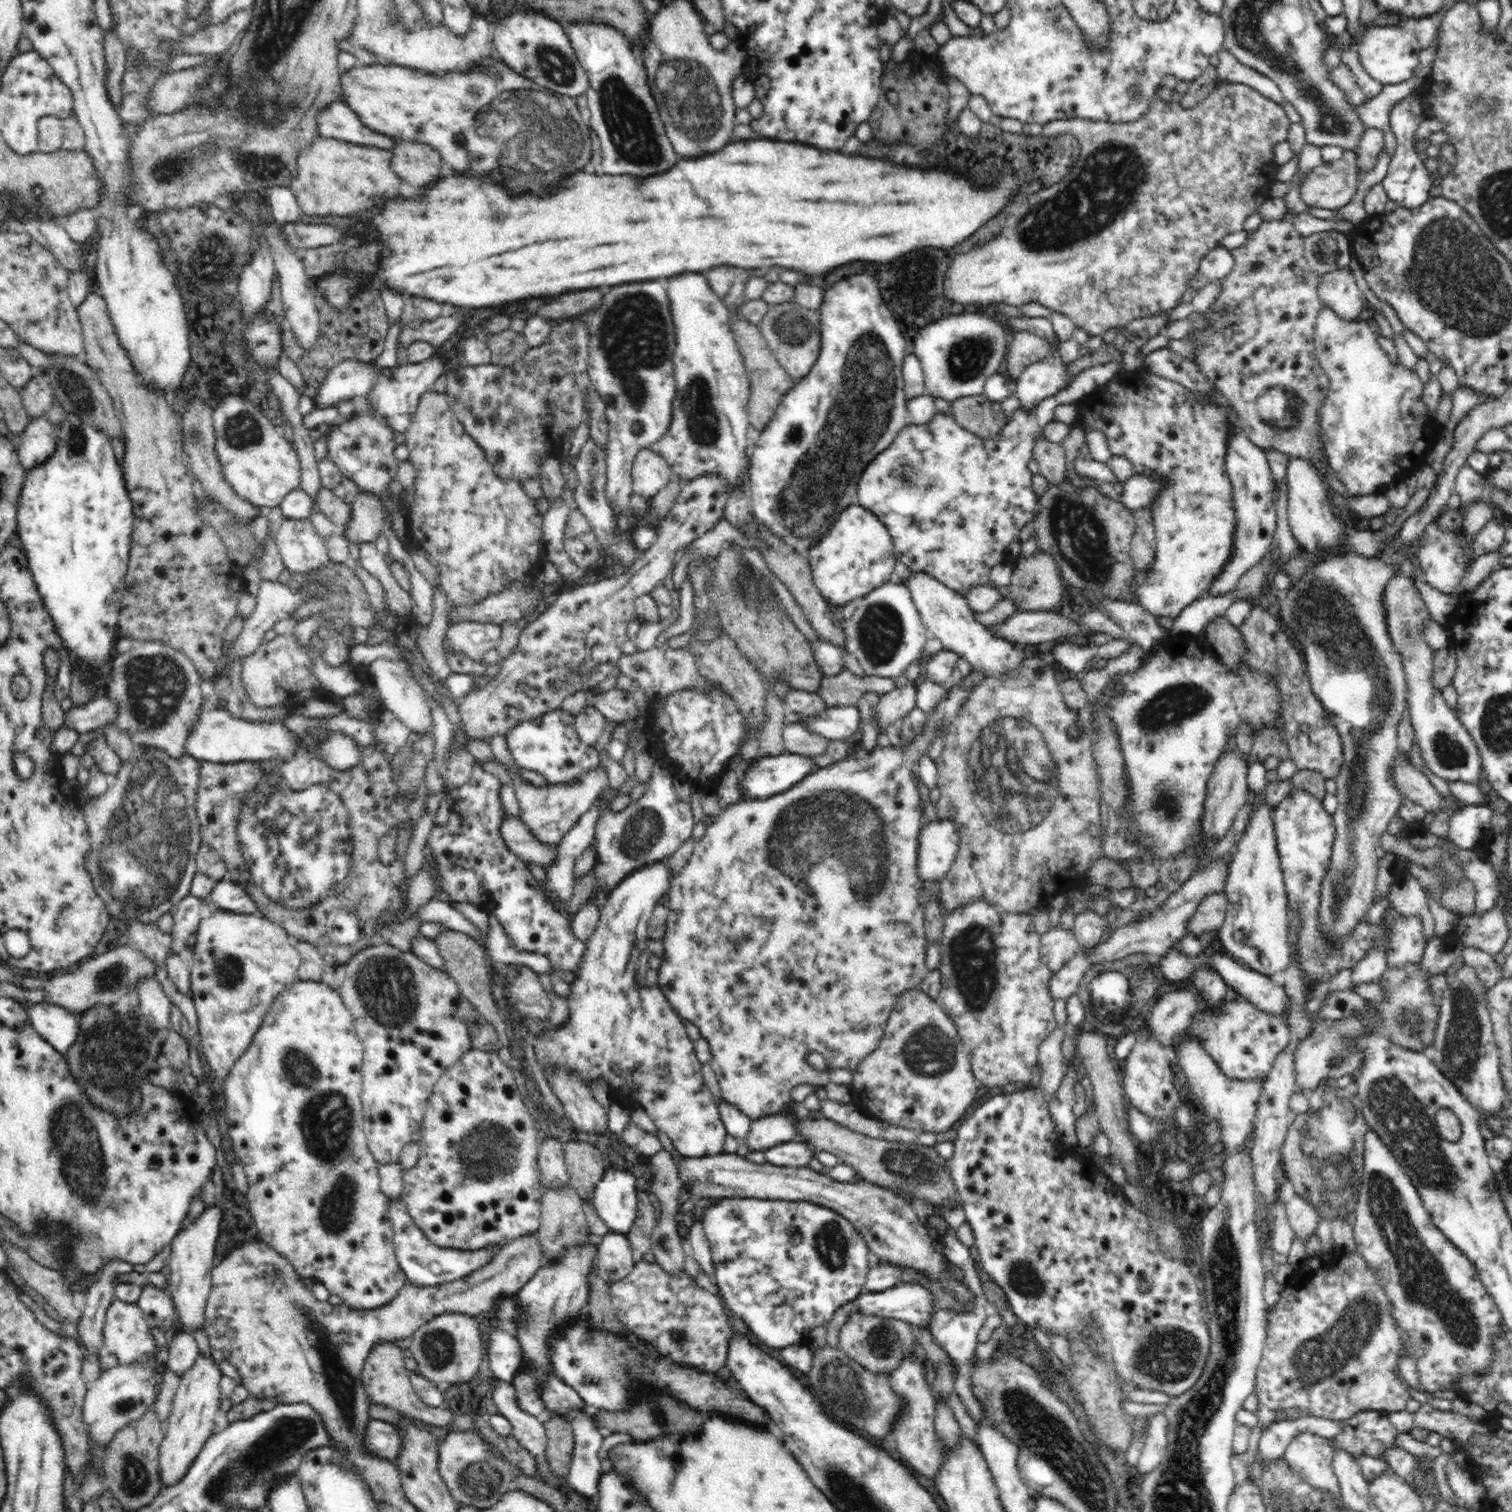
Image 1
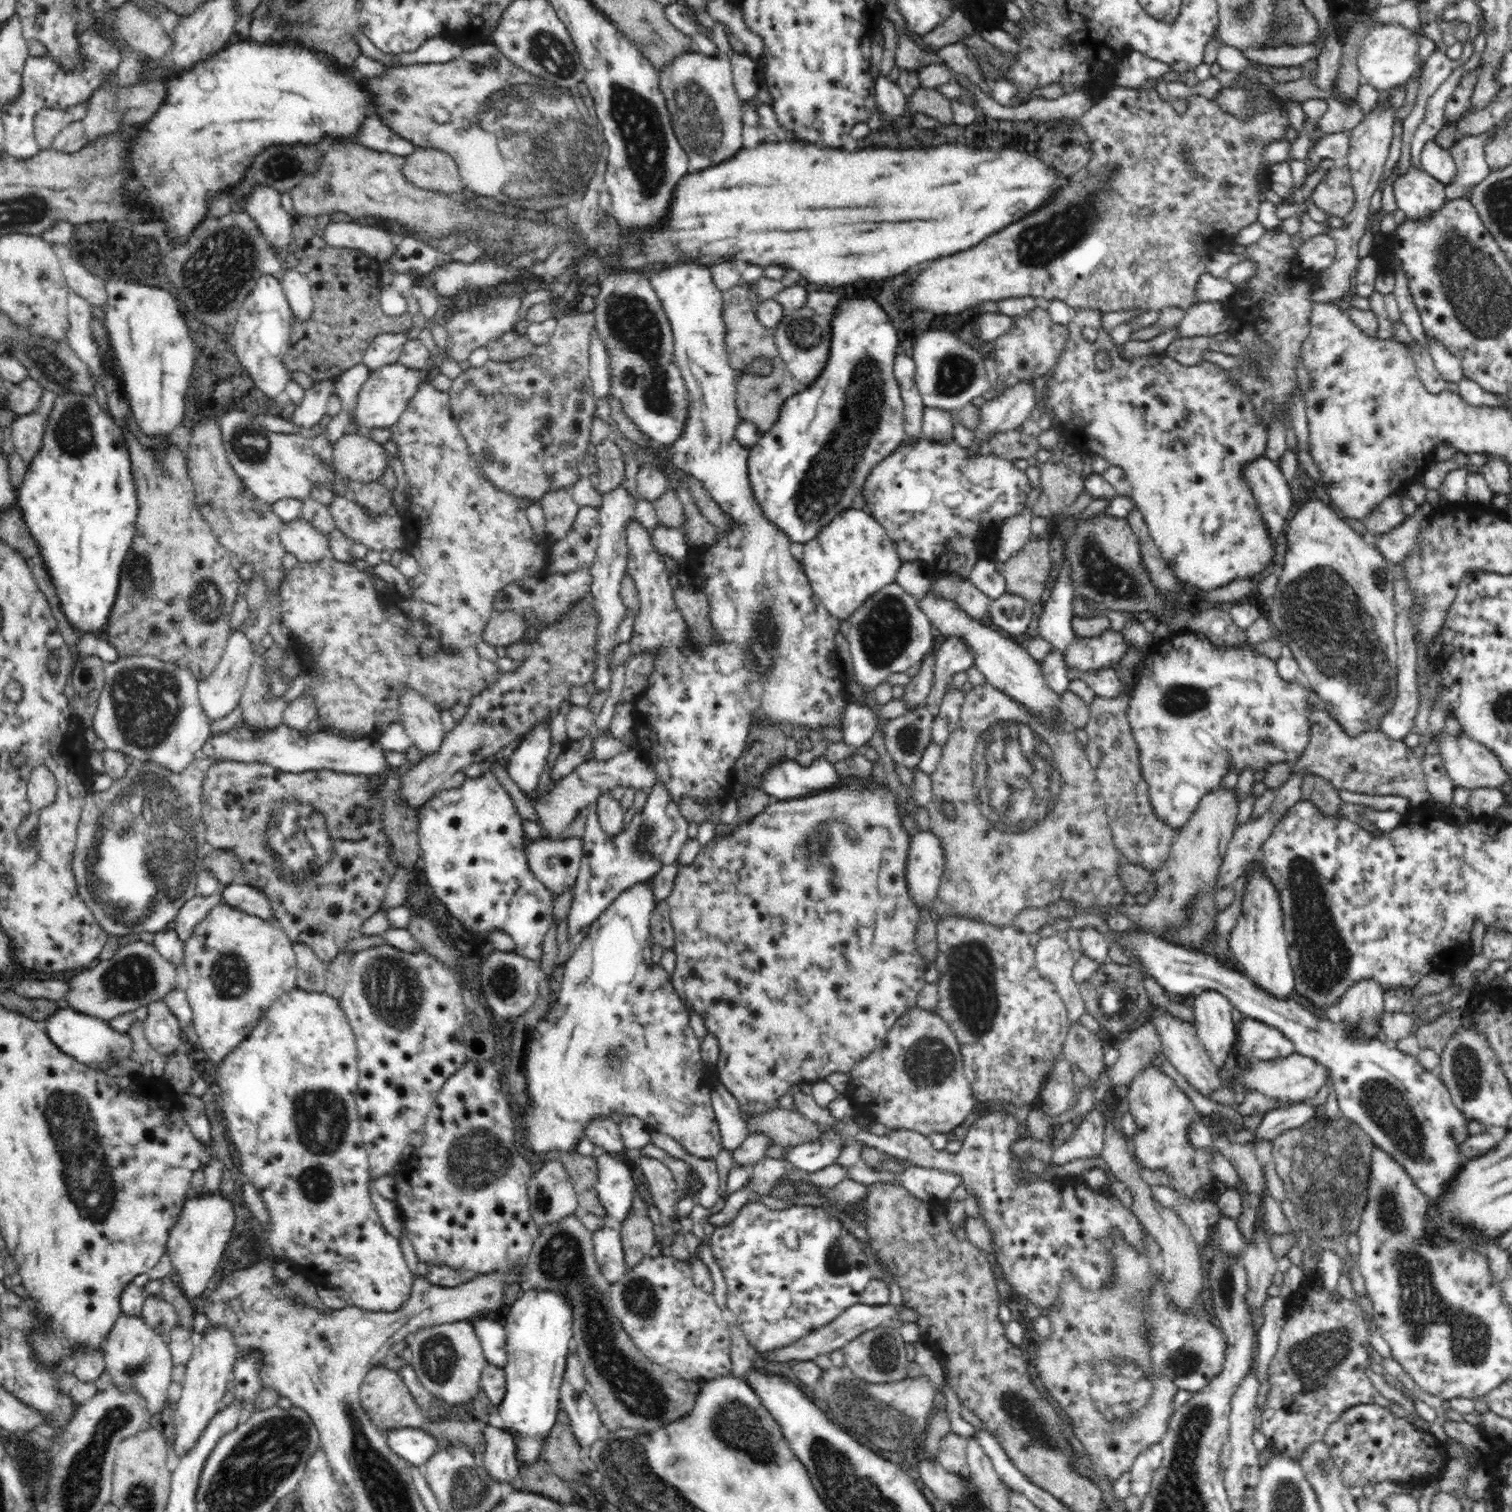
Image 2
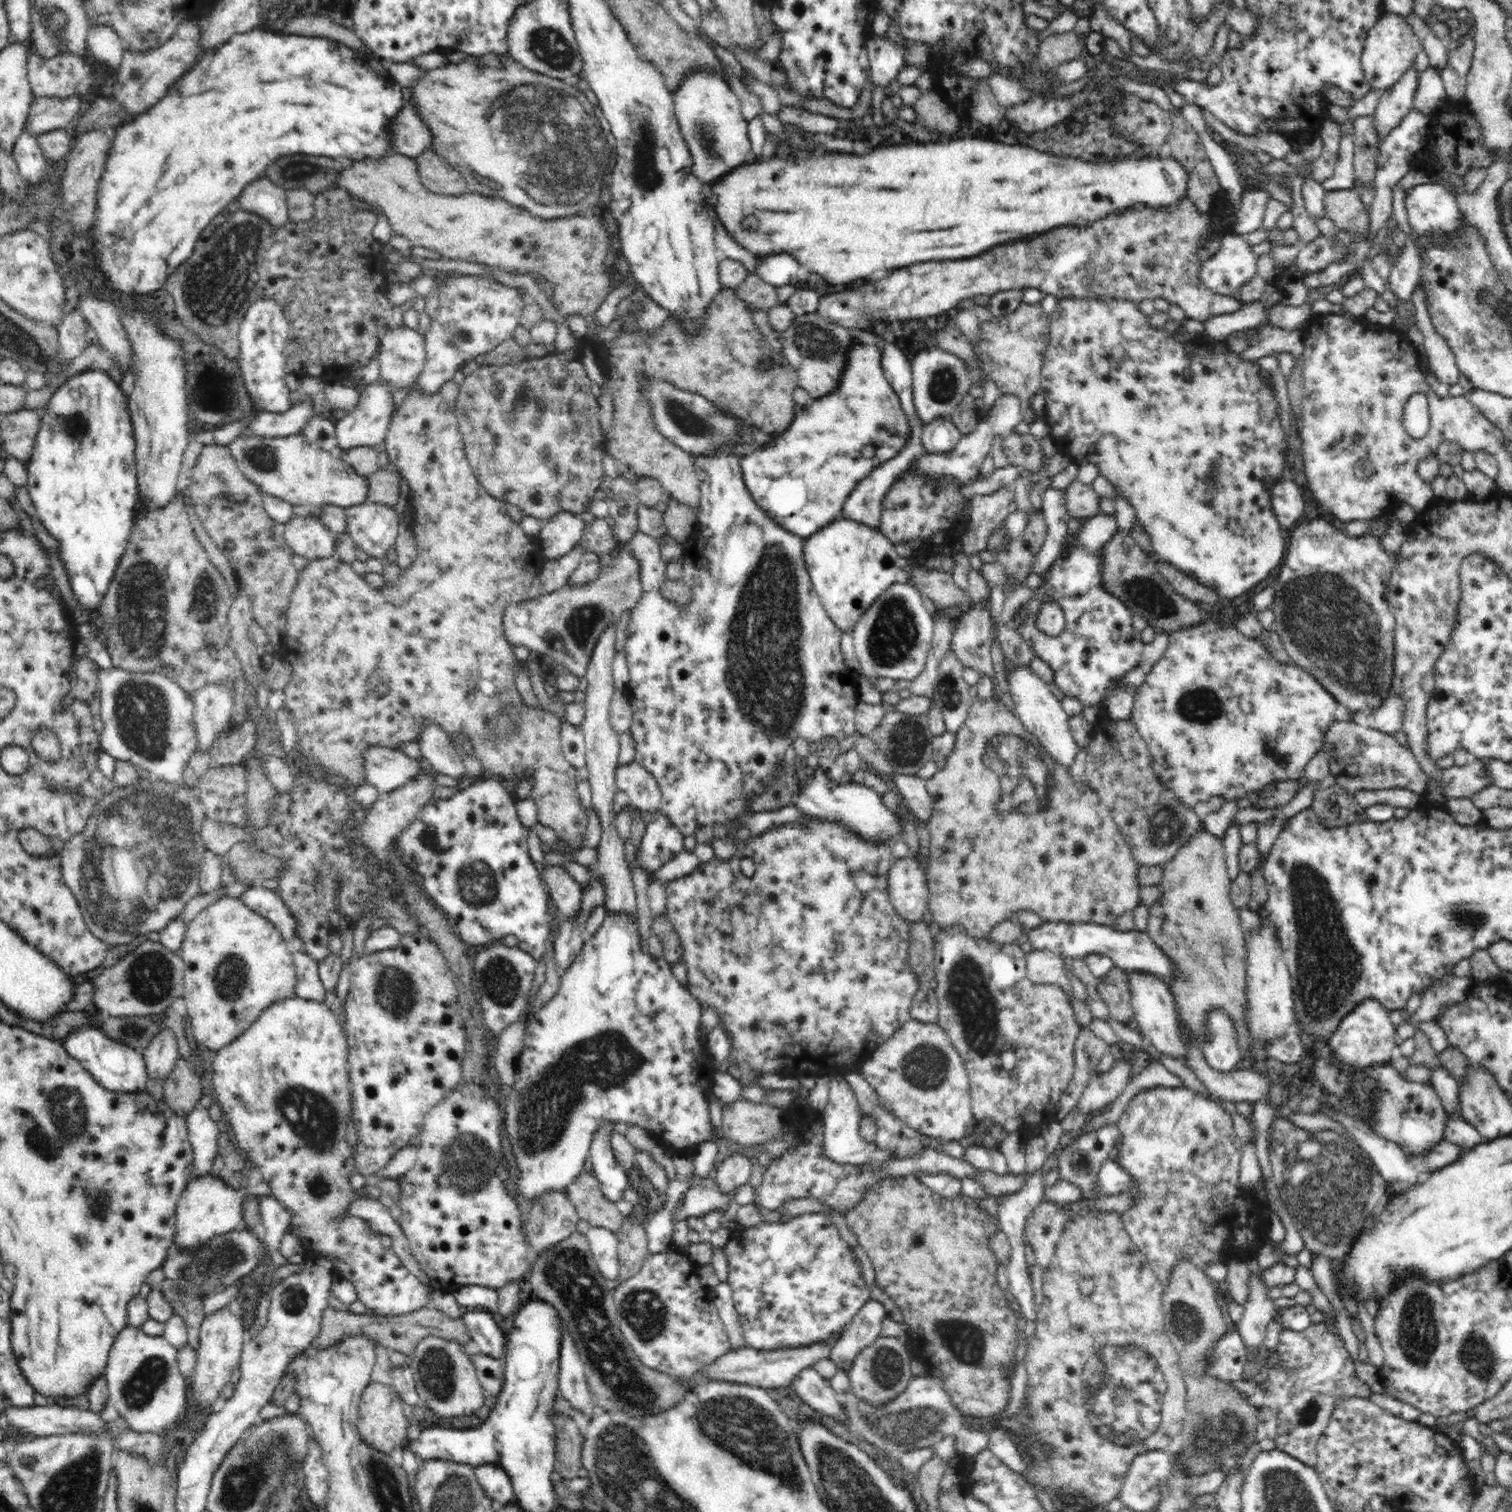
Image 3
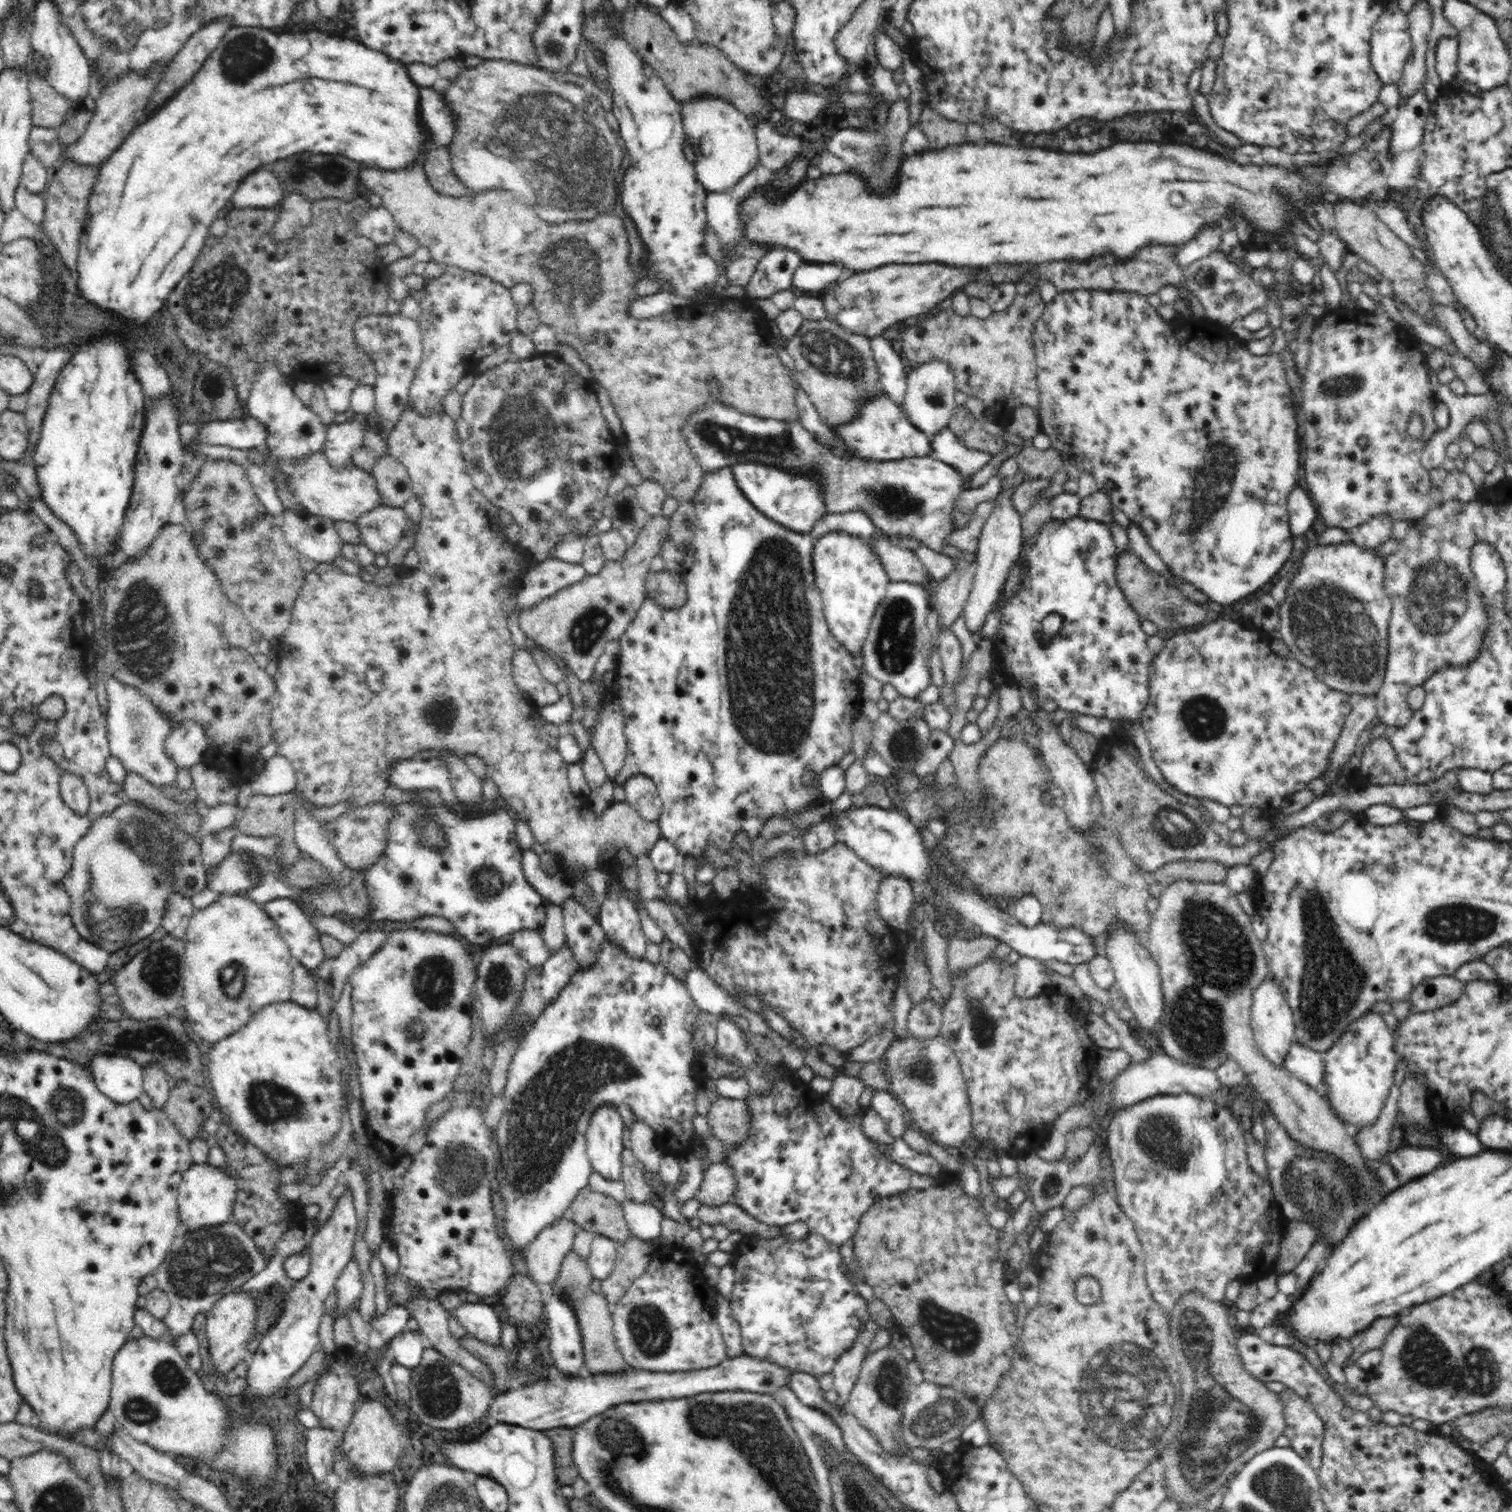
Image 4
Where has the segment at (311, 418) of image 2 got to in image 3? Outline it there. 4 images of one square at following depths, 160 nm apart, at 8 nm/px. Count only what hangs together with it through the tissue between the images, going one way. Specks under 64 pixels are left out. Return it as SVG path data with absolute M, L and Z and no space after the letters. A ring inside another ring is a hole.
M301 394L301 403L284 413L261 412L243 434L254 437L277 438L301 434L310 418L317 416L317 405L310 397Z

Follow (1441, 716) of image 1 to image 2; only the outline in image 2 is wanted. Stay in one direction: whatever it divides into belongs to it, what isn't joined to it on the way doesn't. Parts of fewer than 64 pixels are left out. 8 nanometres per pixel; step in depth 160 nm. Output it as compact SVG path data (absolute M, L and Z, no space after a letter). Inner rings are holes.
M1445 729L1444 732L1433 734L1432 740L1433 745L1431 747L1438 748L1438 752L1442 755L1443 765L1446 767L1446 773L1450 775L1450 780L1457 787L1467 789L1498 788L1504 782L1510 780L1510 775L1502 769L1500 759L1488 747L1476 742L1465 732L1461 731L1458 734L1450 734Z

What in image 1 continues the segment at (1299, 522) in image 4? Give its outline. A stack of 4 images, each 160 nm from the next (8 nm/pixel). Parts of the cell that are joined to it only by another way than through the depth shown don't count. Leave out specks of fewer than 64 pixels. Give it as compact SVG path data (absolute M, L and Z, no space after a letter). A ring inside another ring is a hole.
M1234 424L1229 431L1229 444L1225 459L1225 470L1232 485L1232 505L1237 528L1234 548L1224 570L1214 578L1206 595L1220 596L1233 591L1238 580L1252 566L1256 566L1270 550L1276 532L1276 489L1274 478L1264 449L1254 445L1240 426Z

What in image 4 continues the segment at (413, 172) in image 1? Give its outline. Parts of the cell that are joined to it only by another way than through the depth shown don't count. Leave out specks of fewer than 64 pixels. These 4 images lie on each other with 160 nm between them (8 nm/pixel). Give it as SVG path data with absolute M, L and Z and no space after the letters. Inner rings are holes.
M447 146L432 148L428 154L425 154L423 169L429 183L439 193L452 197L470 194L467 186L459 179L452 168L452 159L450 159Z

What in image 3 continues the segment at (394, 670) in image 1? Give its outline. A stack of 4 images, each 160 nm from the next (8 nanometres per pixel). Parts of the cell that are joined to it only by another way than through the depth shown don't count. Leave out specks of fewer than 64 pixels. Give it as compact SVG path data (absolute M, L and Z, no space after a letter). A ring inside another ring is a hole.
M426 724L420 734L420 749L426 762L440 774L464 780L467 770L447 732L437 724Z

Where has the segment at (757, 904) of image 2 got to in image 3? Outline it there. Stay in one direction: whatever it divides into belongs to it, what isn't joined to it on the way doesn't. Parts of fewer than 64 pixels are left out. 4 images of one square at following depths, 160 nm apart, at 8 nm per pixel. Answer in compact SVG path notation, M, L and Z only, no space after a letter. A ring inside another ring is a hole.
M803 815L803 818L800 824L772 827L759 837L745 833L743 842L729 861L721 861L714 856L709 863L699 862L691 874L666 885L666 917L675 928L683 949L683 963L686 965L688 977L686 988L698 999L702 1008L716 1010L720 1014L720 1026L726 1029L731 1040L730 1056L725 1061L727 1072L742 1087L756 1085L755 1078L766 1073L801 1078L834 1076L834 1074L844 1076L856 1070L866 1056L886 1042L886 1039L904 1023L911 1020L913 996L922 987L908 960L911 948L911 924L906 923L890 903L888 873L898 859L893 853L892 844L888 842L875 844L871 840L862 840L837 822L828 822L807 815ZM744 858L750 858L755 864L756 870L750 878L741 872L740 860Z

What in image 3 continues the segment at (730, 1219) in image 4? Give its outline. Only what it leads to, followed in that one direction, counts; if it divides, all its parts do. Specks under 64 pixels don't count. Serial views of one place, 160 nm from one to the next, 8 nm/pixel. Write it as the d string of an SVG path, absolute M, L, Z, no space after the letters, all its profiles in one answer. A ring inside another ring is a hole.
M692 1176L692 1186L682 1194L675 1206L673 1220L687 1219L689 1216L706 1216L712 1210L724 1210L730 1206L730 1194L724 1194L716 1181L708 1176L699 1178Z

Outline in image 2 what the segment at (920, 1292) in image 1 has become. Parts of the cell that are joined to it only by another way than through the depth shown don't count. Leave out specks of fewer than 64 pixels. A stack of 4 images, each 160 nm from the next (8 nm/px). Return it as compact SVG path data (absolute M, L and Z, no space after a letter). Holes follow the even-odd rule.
M889 1302L888 1304L854 1304L850 1308L846 1308L836 1320L829 1322L826 1326L820 1327L818 1330L810 1333L808 1336L801 1338L799 1341L793 1342L782 1349L776 1349L768 1352L766 1360L768 1362L788 1364L796 1363L797 1361L813 1361L817 1356L830 1355L838 1349L843 1349L843 1346L854 1340L862 1332L872 1330L879 1327L884 1320L894 1320L898 1316L898 1312L904 1308L903 1305L894 1307Z

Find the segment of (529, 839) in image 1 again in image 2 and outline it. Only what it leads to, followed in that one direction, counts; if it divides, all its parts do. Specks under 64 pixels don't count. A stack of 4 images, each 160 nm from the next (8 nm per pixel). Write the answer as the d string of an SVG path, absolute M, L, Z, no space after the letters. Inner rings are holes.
M525 836L524 854L530 871L550 893L560 895L575 887L583 854L581 838L529 840Z

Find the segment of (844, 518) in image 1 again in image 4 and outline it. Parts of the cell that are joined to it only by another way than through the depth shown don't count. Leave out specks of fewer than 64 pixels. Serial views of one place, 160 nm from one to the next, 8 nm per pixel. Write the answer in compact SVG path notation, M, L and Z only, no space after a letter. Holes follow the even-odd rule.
M835 531L816 540L812 566L830 632L846 651L852 655L861 654L871 620L891 581L881 560L863 538Z

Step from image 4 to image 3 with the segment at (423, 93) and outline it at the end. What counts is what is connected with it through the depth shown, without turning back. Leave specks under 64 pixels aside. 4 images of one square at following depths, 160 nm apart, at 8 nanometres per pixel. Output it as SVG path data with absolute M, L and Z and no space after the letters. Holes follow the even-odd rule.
M412 98L407 104L410 106L402 106L402 110L390 122L390 126L392 126L390 148L393 152L415 159L430 147L432 131L422 121L422 117L418 115Z

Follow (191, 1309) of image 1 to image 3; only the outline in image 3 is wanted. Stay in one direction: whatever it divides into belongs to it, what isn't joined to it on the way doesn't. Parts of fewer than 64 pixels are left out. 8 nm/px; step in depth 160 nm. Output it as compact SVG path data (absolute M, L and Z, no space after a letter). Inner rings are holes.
M211 1173L193 1176L182 1191L176 1207L174 1242L178 1250L195 1251L218 1235L232 1233L233 1230L242 1228L244 1225L242 1205L249 1195L254 1198L270 1197L271 1188L264 1180L256 1186L246 1184L242 1188L234 1189L222 1181L220 1176L211 1175Z

